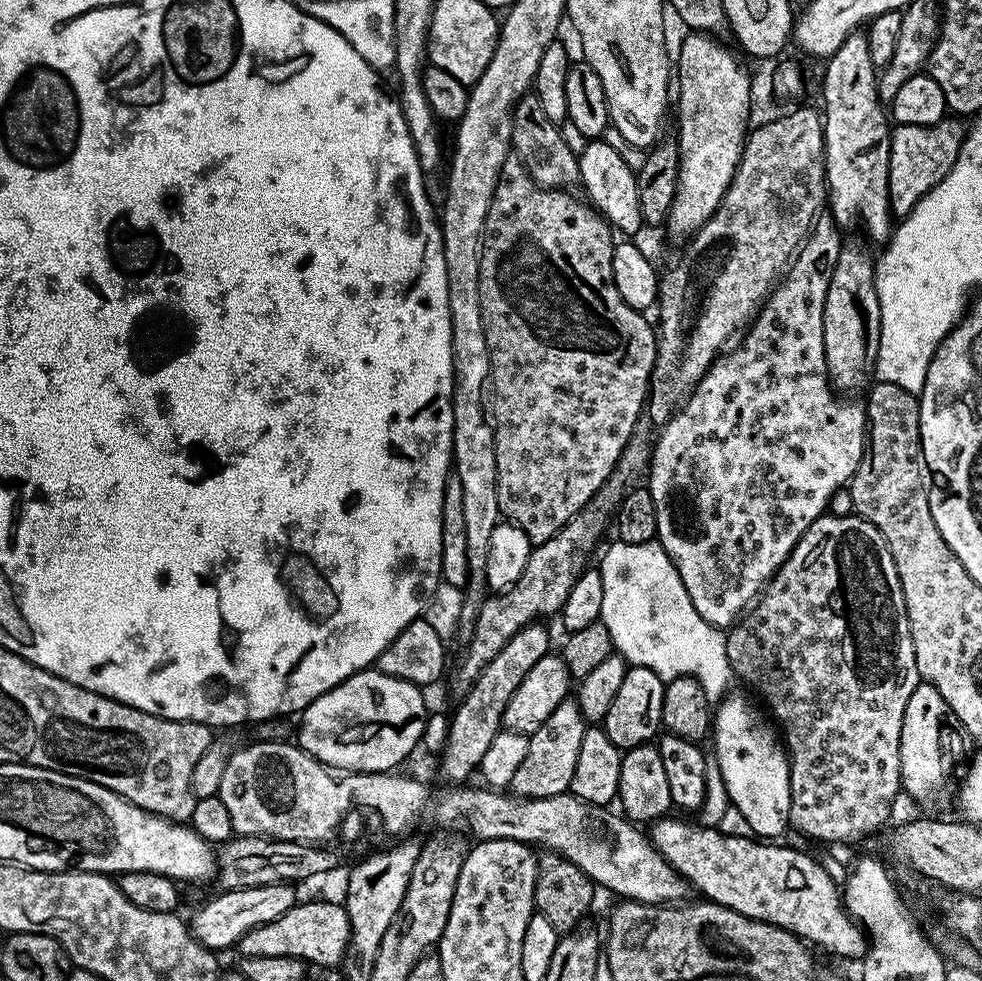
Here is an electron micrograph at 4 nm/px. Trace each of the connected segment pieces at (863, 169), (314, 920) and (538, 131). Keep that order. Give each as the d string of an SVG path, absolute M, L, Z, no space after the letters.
M860 30L849 34L825 64L822 119L827 211L841 229L861 224L869 241L887 241L894 231L888 197L892 128L880 99L878 67L870 58L867 35Z
M312 900L309 904L297 902L282 918L246 933L240 939L238 952L241 957L293 956L309 965L339 965L343 961L344 951L348 949L351 933L350 918L343 903L331 904L328 900Z
M526 94L512 111L512 143L515 155L536 184L553 190L572 190L580 184L580 162L563 141L561 129L542 110L535 94Z

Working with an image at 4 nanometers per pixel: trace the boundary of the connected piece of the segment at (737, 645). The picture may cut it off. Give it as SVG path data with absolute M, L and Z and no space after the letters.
M825 514L818 517L804 532L804 537L794 546L794 550L788 555L782 567L773 572L767 588L751 605L747 615L727 629L726 633L728 637L726 653L733 677L737 681L745 680L768 703L767 711L782 733L782 743L788 753L790 765L792 805L788 811L788 819L791 827L814 842L860 840L863 836L878 831L887 822L896 795L901 795L902 792L900 782L902 718L906 714L906 702L910 702L910 694L914 694L916 687L922 683L918 662L914 658L914 642L908 625L902 586L886 538L882 538L880 531L869 520L863 520L858 514L847 516Z

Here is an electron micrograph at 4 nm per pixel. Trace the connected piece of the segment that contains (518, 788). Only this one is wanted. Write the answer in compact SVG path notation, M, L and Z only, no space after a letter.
M575 699L563 700L558 710L554 710L554 714L550 714L550 718L546 718L546 722L542 722L542 726L538 726L538 730L528 736L528 753L526 758L522 758L522 766L518 766L514 773L511 791L526 799L544 799L567 793L572 786L574 765L578 763L578 750L582 750L585 727L584 715Z

